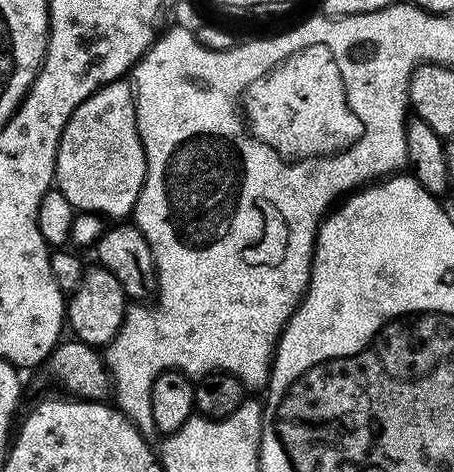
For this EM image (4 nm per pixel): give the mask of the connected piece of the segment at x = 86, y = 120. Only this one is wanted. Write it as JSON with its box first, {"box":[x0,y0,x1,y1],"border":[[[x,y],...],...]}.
{"box":[56,81,145,221],"border":[[[118,81],[103,85],[67,121],[57,150],[56,190],[71,201],[77,211],[94,211],[109,221],[121,221],[132,216],[133,206],[145,184],[145,150],[137,128],[137,104],[133,88],[128,82]]]}

